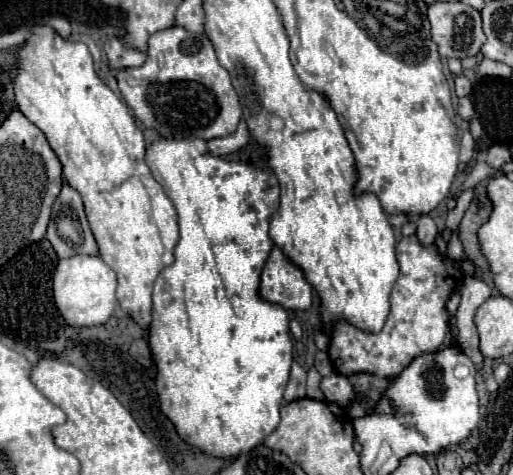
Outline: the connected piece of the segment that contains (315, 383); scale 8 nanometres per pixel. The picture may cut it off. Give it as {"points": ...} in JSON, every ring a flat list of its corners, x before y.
{"points":[[312,367,307,372,307,381,306,381,306,395,309,398,316,400,324,400,325,397,319,388,319,384,322,377,315,367]]}

